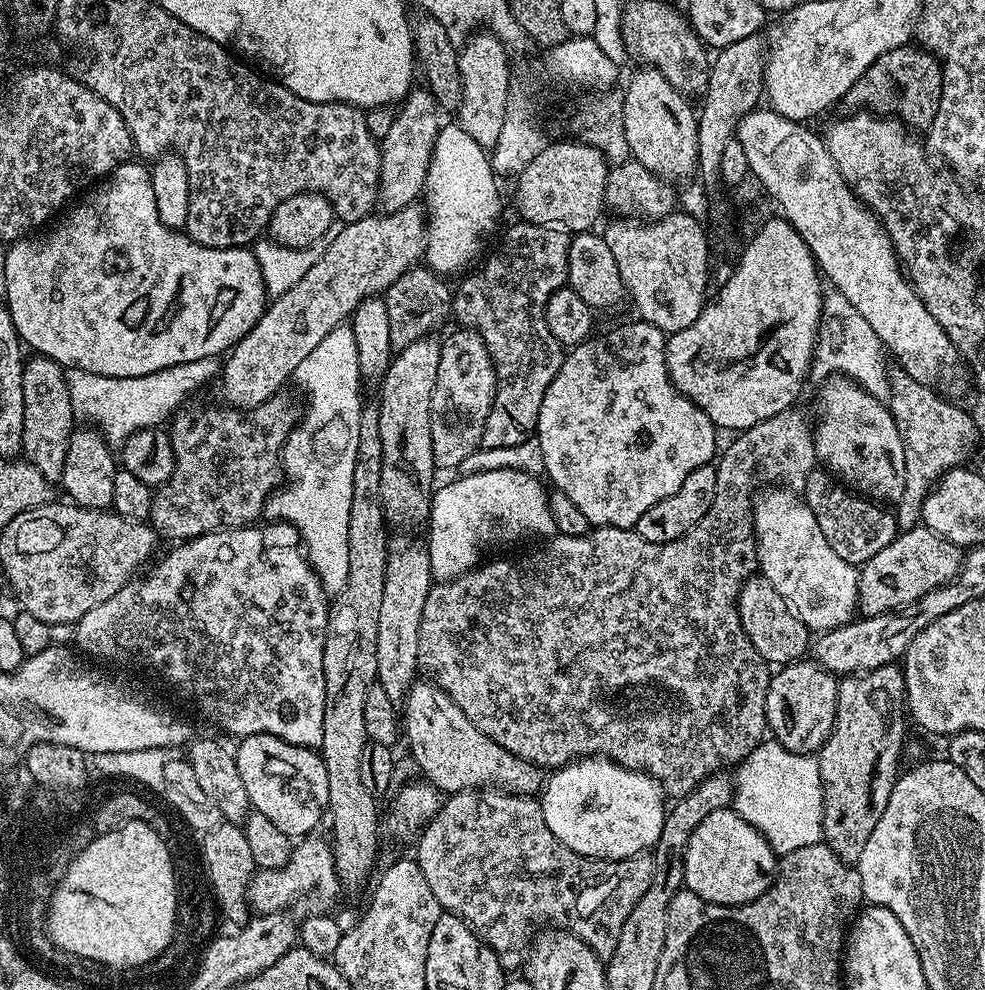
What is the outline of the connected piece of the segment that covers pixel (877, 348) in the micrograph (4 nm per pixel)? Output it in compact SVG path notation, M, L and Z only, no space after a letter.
M835 290L823 293L821 302L821 318L816 349L812 356L810 376L816 382L844 377L863 388L868 395L881 402L887 401L890 383L889 357L886 355L884 343L874 334L870 322L854 310L850 298Z

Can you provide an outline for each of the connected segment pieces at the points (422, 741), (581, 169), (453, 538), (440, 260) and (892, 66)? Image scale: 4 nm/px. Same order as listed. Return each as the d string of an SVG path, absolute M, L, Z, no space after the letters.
M431 682L413 683L402 701L402 736L408 739L412 760L424 771L423 779L441 794L471 792L485 786L503 786L518 796L535 797L546 776L537 765L510 754L478 730L441 688Z
M575 138L560 140L557 144L548 142L544 149L518 175L516 181L516 208L520 211L519 219L530 224L563 226L569 233L586 232L595 229L600 211L605 211L604 191L608 177L609 161L604 159L598 149L589 144L582 144Z
M499 468L475 472L472 476L460 474L457 477L456 484L444 484L441 488L439 485L432 494L432 513L428 515L426 521L426 529L428 528L426 547L429 556L432 557L433 581L458 578L471 572L485 558L493 554L507 553L504 551L514 547L515 544L524 544L527 540L538 539L539 536L551 538L557 535L554 518L548 505L548 492L546 487L544 488L545 481L539 475L523 472L517 468Z
M445 123L436 135L422 193L428 235L423 259L432 260L428 262L441 277L448 278L451 272L463 273L473 267L472 260L481 259L484 243L495 230L496 219L500 216L496 179L498 176L492 169L489 153L474 142L466 130L455 123Z
M919 46L895 48L882 54L882 58L878 58L878 62L874 62L874 66L870 66L870 70L866 70L866 74L862 74L854 86L850 86L843 103L849 104L852 110L867 110L877 116L898 118L913 133L927 133L938 114L943 69L944 65L932 53L925 52Z

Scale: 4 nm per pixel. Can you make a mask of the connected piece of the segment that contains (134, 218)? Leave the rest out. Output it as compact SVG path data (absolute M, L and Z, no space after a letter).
M125 162L117 166L110 175L95 185L96 188L49 236L41 240L21 238L7 245L3 253L6 258L6 290L2 293L8 306L8 313L14 322L16 332L25 345L33 349L33 353L49 356L57 360L61 368L77 368L90 374L102 374L110 378L138 378L146 374L154 374L158 370L166 370L170 366L178 366L186 362L198 362L198 358L207 356L223 357L244 335L258 322L258 318L266 307L266 293L260 264L256 261L256 253L251 247L211 248L202 246L191 240L183 231L167 228L158 218L158 205L154 202L154 186L152 173L140 164Z

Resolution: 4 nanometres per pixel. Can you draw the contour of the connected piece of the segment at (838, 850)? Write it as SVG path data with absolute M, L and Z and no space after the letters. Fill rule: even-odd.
M899 663L878 666L839 681L834 726L818 759L824 791L823 843L842 862L859 865L870 833L878 826L886 802L890 802L906 743L904 716L906 720L904 669Z

